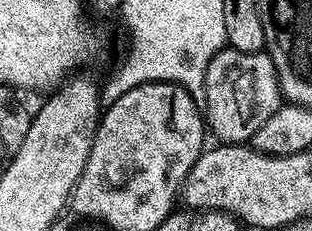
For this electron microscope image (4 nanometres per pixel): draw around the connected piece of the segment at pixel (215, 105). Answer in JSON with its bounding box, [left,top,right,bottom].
[201,47,255,145]

